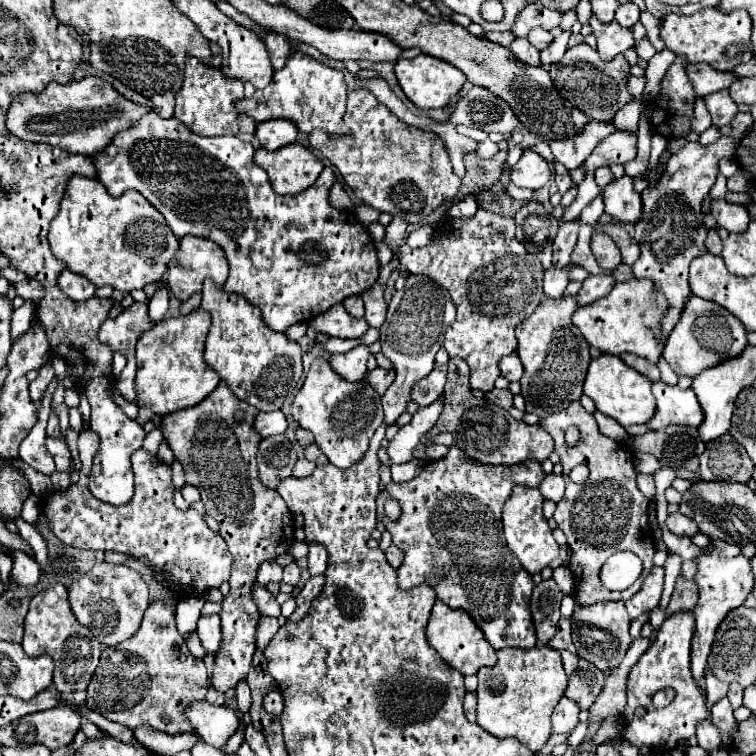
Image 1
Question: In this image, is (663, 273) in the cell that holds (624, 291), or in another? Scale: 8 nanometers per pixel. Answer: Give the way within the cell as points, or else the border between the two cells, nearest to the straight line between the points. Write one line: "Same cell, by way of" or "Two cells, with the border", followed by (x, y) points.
Two cells, with the border (634, 277), (640, 279), (650, 278), (657, 285), (657, 288), (661, 290), (661, 292), (666, 296), (666, 316), (661, 320), (662, 337), (665, 339)

